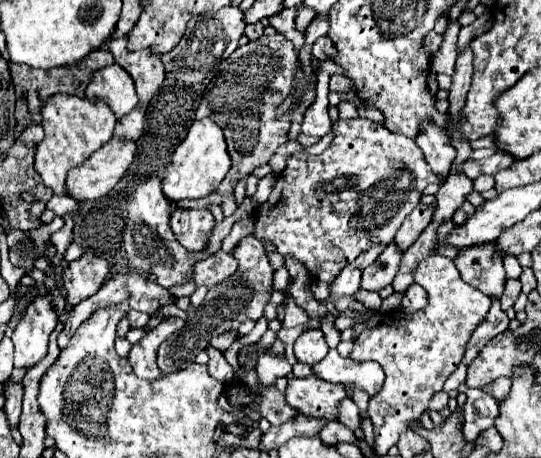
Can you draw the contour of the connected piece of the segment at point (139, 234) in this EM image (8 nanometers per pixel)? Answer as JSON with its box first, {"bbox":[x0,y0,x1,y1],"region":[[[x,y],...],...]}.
{"bbox":[123,175,253,289],"region":[[[147,175],[143,183],[139,183],[137,187],[133,187],[133,193],[131,193],[131,199],[129,199],[127,223],[125,223],[125,229],[123,229],[123,243],[127,247],[127,257],[129,257],[129,261],[133,263],[133,267],[139,273],[143,273],[143,275],[155,275],[155,283],[159,283],[161,287],[169,289],[173,285],[189,281],[195,261],[211,255],[213,251],[219,251],[221,249],[221,241],[229,235],[233,223],[239,221],[239,219],[243,219],[245,215],[251,215],[251,213],[253,213],[251,197],[245,197],[245,201],[241,203],[241,207],[231,217],[225,217],[221,223],[217,223],[217,227],[211,231],[207,249],[191,253],[191,251],[187,251],[175,239],[175,235],[173,235],[173,231],[169,227],[171,201],[163,195],[159,177],[157,175]]]}

